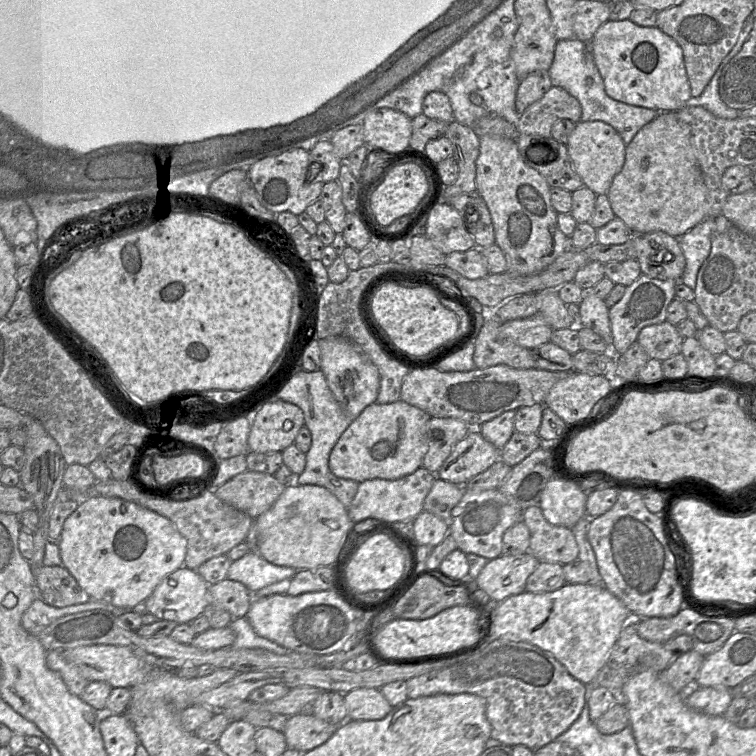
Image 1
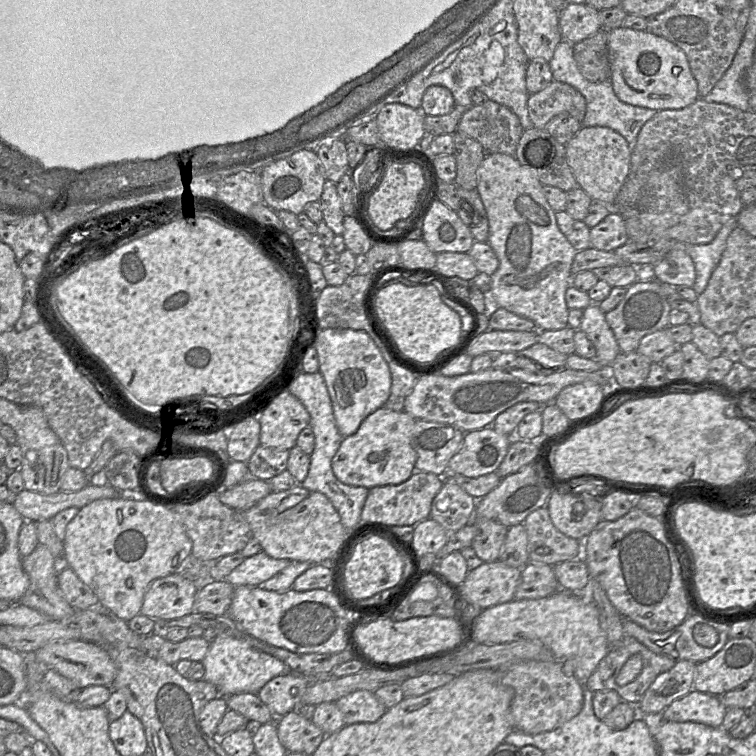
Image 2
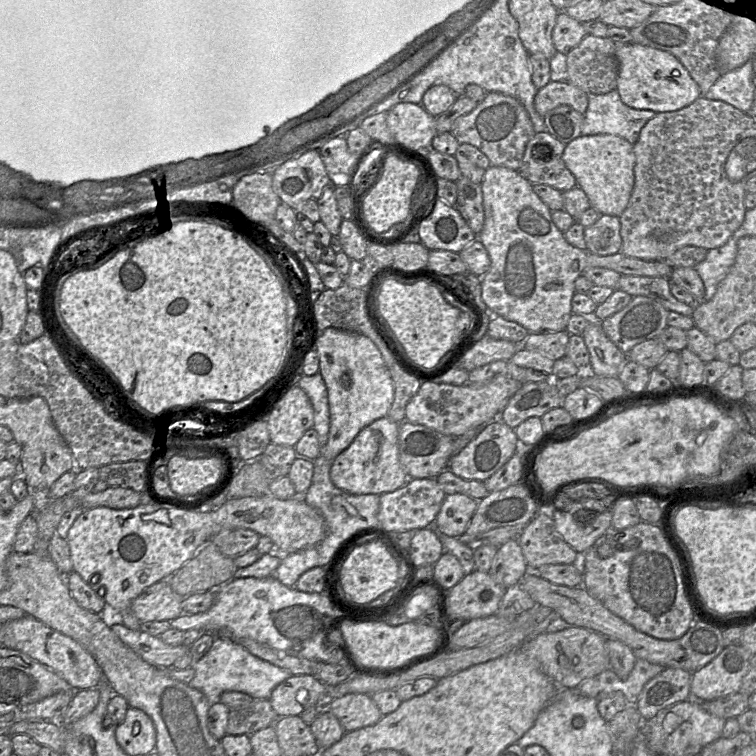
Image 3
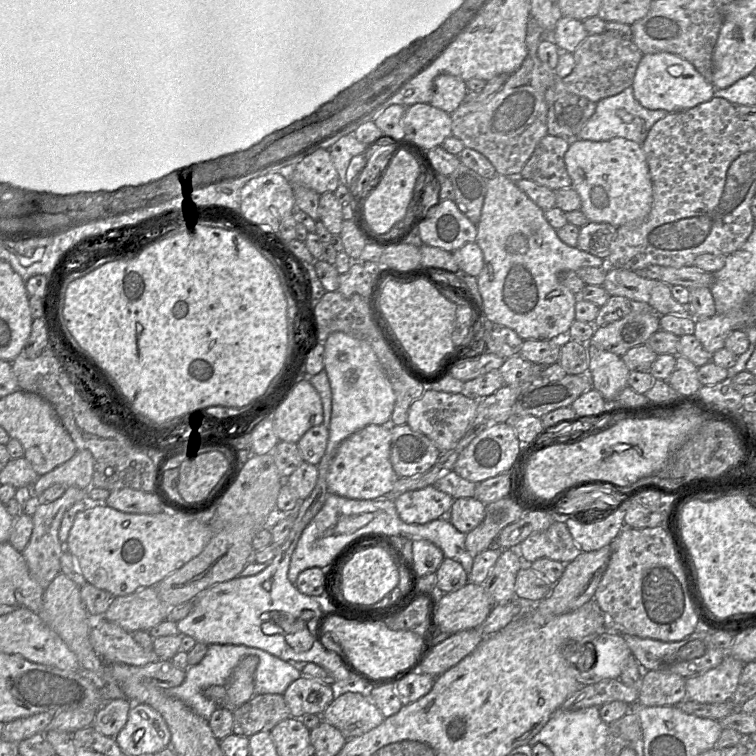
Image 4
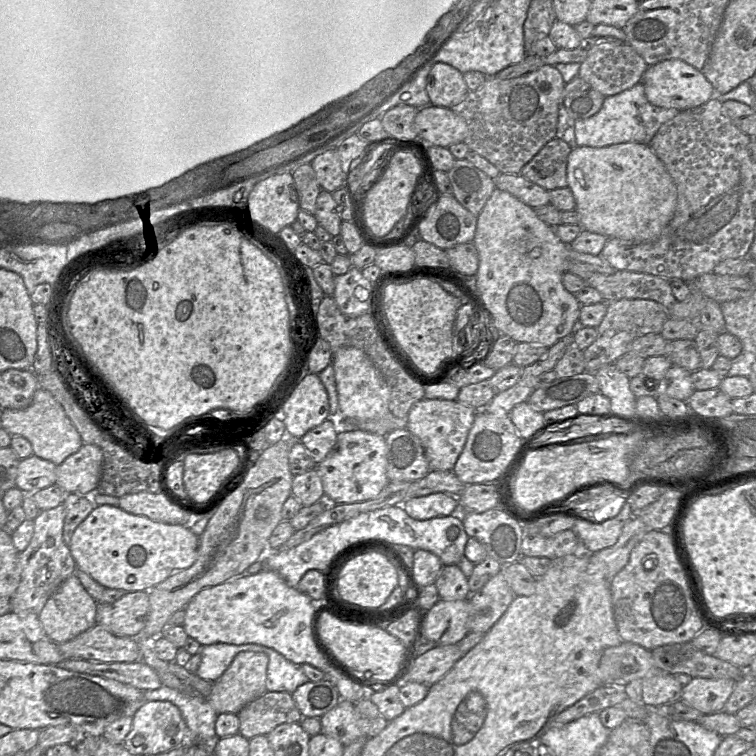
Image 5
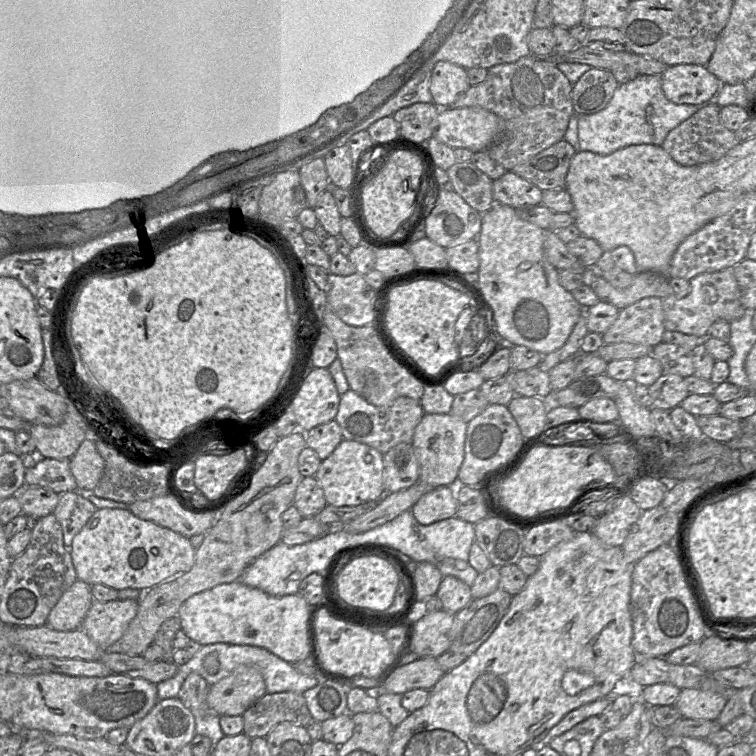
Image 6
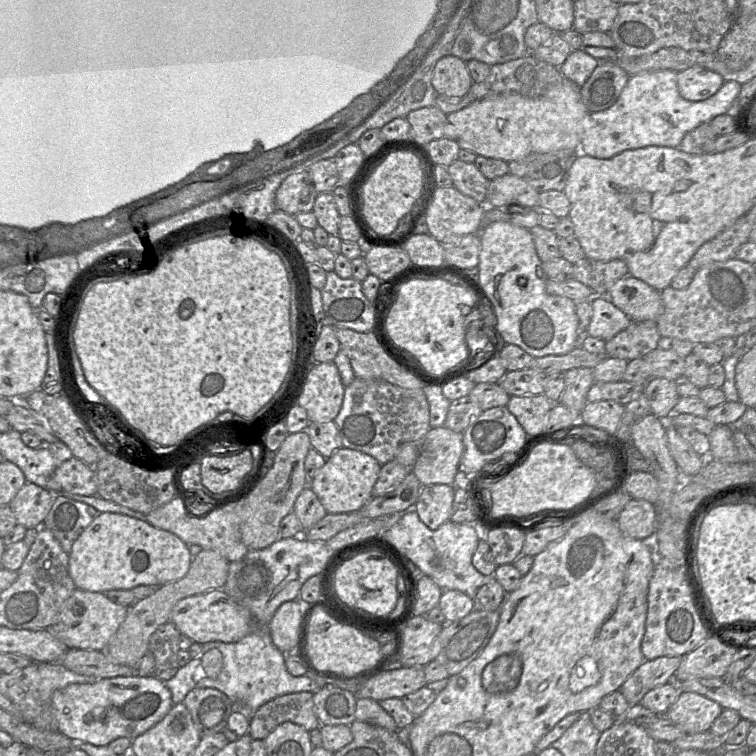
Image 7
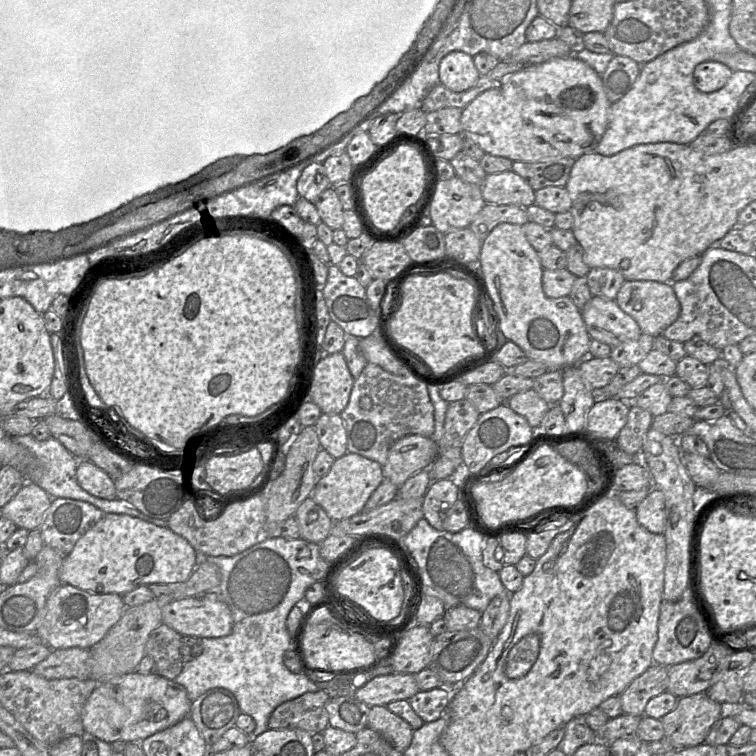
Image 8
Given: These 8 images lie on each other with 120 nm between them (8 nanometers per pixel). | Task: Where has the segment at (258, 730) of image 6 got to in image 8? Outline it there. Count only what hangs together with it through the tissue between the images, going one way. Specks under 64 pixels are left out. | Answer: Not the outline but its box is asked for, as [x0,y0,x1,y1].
[268,692,330,734]

